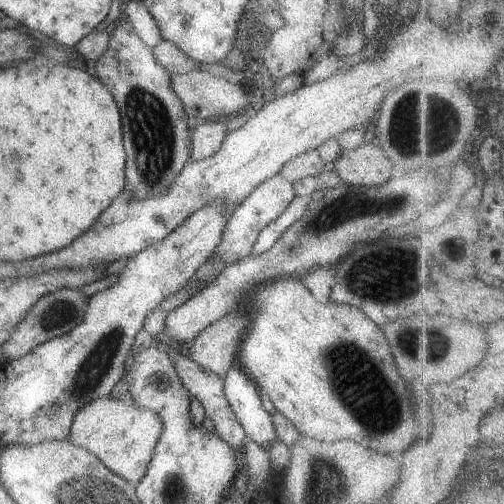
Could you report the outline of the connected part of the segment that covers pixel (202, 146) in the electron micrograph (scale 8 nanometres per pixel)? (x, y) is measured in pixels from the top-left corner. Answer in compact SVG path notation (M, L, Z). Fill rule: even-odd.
M225 119L205 120L197 125L190 136L190 155L188 162L212 155L228 133Z

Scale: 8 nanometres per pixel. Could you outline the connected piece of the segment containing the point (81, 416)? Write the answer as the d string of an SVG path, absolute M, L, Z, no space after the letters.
M102 396L90 400L75 413L67 441L94 454L117 476L135 485L146 471L161 429L158 414L142 409L131 401L116 401Z

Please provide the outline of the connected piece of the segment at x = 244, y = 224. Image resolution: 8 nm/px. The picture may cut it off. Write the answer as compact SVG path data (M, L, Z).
M279 173L260 182L240 202L239 206L225 223L221 240L214 248L211 258L208 259L209 262L201 264L189 281L199 282L199 280L203 280L204 283L199 286L199 289L202 289L225 266L231 265L233 262L237 262L237 260L249 255L251 246L259 231L264 226L267 226L271 220L275 220L287 208L287 204L289 204L294 196L292 184Z

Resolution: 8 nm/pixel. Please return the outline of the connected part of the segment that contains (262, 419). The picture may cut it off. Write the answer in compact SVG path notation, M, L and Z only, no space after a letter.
M236 360L227 369L221 381L225 398L237 422L243 427L247 440L264 449L271 442L277 441L271 427L271 414L263 409L254 382L239 368Z

